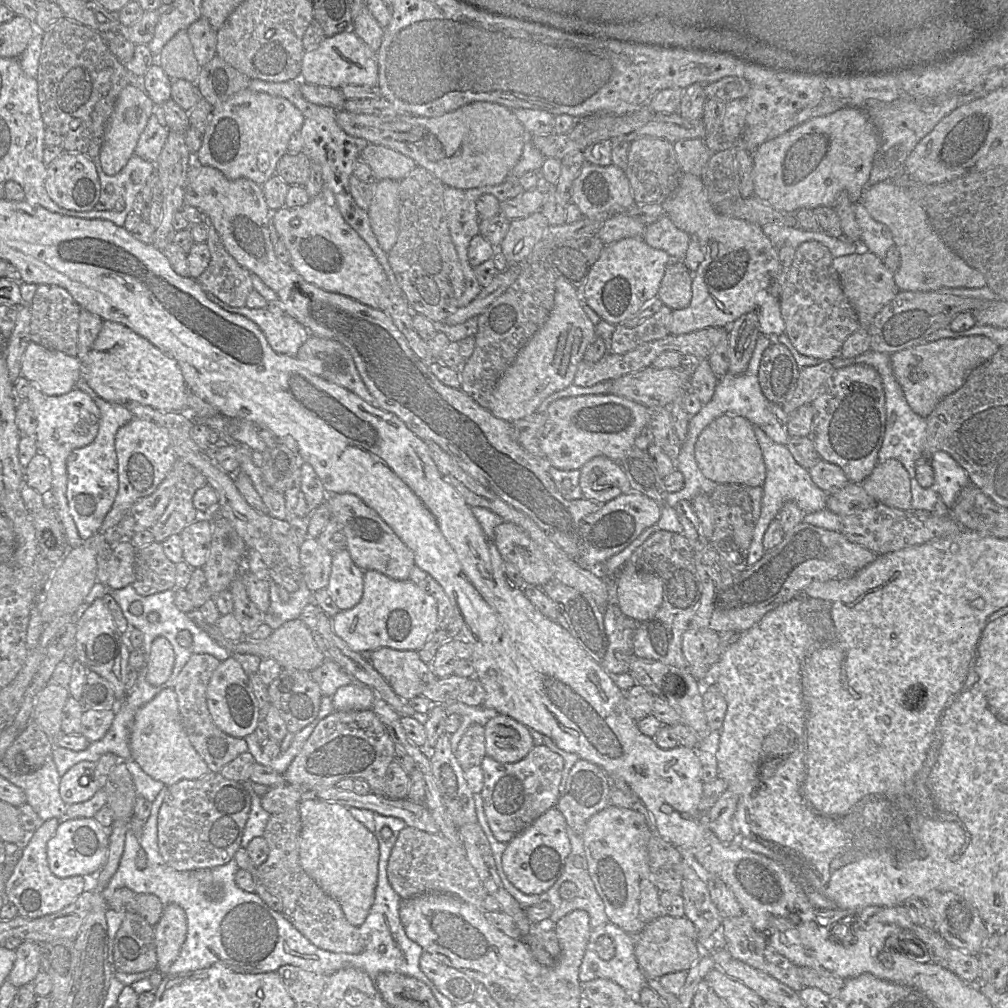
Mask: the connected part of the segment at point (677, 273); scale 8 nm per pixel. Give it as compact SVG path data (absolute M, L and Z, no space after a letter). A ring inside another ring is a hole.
M672 261L666 268L658 291L658 298L671 310L689 306L692 298L693 274L683 261Z

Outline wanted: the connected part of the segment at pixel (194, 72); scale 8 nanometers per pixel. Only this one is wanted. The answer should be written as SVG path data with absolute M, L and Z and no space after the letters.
M186 30L179 31L162 49L156 63L171 79L196 83L201 67Z

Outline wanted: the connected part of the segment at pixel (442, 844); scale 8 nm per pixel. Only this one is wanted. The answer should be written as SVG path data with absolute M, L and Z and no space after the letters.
M411 826L403 828L397 837L389 857L387 876L402 899L429 893L447 894L482 909L488 895L463 846L454 845L440 833L431 834Z

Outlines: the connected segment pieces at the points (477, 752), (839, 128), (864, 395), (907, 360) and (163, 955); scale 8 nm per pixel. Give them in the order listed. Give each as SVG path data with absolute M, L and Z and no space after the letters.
M472 724L458 743L455 757L462 769L466 770L472 766L479 766L485 756L484 727L479 724Z
M843 108L826 116L809 119L808 121L792 128L786 133L763 143L753 152L754 164L752 179L754 183L754 195L777 210L793 214L795 214L797 210L802 208L807 208L810 210L819 206L834 208L834 204L839 194L843 191L846 191L848 193L849 199L852 203L861 201L862 194L867 187L867 183L873 166L873 160L879 149L879 145L880 140L874 125L869 120L867 115L857 108Z
M860 364L835 369L812 401L814 417L810 438L821 459L839 466L850 482L862 483L878 463L886 425L885 394L881 377L870 365Z
M986 336L944 338L890 354L890 362L910 408L927 418L942 399L960 389L970 373L998 350L999 346Z
M170 903L164 906L158 923L154 926L157 970L166 975L178 957L187 935L186 913L181 906Z

